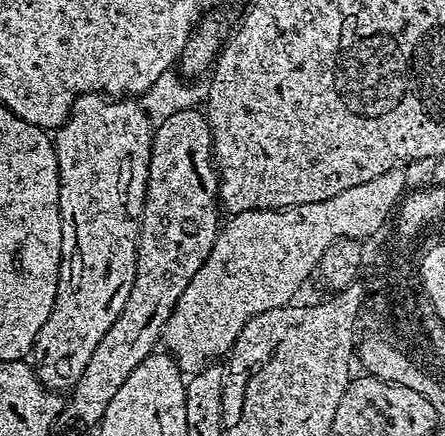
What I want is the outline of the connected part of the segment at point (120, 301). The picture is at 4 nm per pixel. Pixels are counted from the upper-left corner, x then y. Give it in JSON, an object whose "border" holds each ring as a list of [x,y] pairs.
{"border":[[[81,94],[64,125],[53,135],[54,151],[60,176],[60,220],[62,221],[62,263],[56,288],[56,300],[44,328],[34,341],[33,353],[38,354],[36,373],[47,390],[69,392],[80,380],[96,344],[104,340],[104,332],[116,324],[116,316],[128,304],[132,280],[136,280],[136,256],[140,218],[146,199],[150,153],[154,126],[145,114],[141,101],[130,96]]]}

